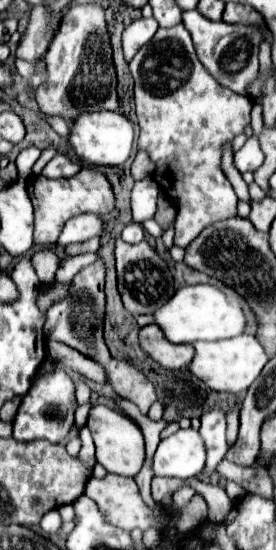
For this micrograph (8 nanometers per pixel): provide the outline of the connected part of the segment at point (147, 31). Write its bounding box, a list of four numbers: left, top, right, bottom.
[122,18,158,62]

